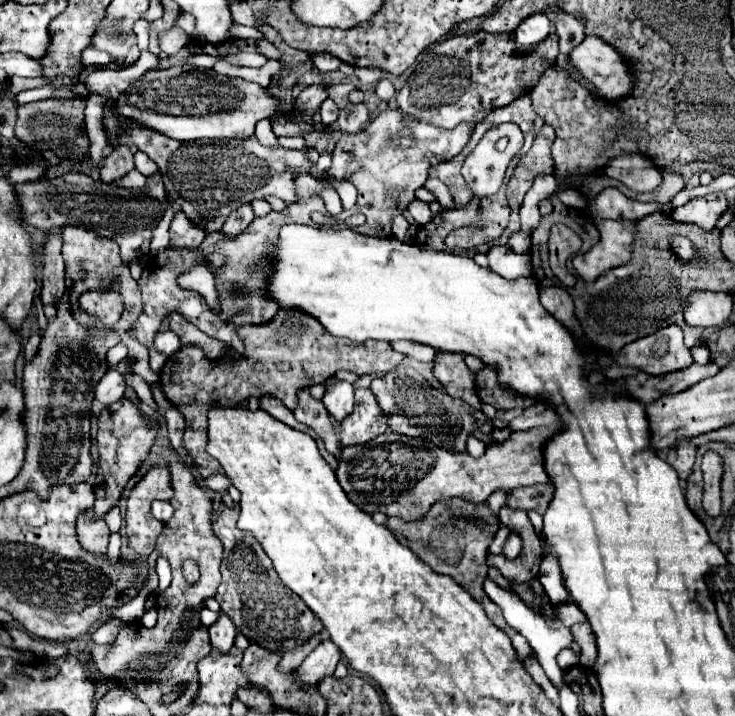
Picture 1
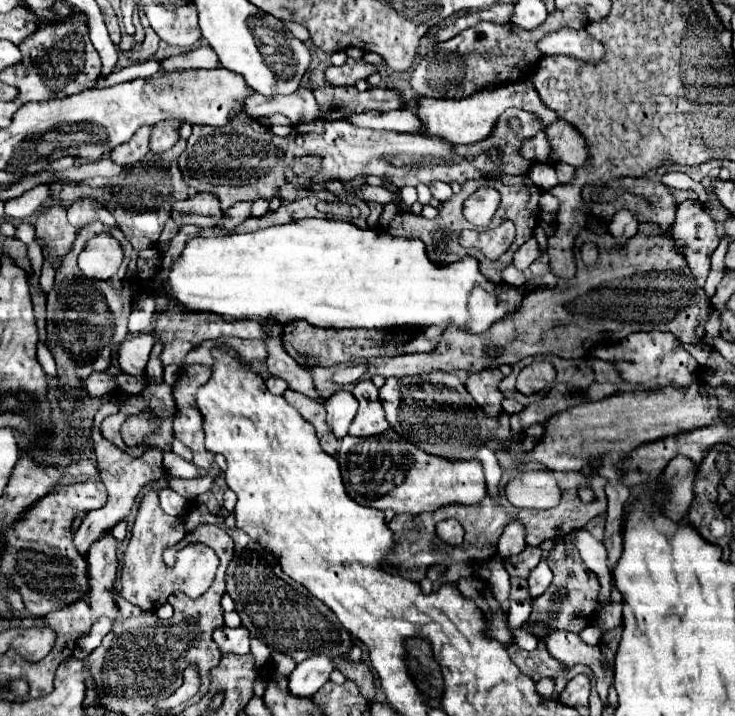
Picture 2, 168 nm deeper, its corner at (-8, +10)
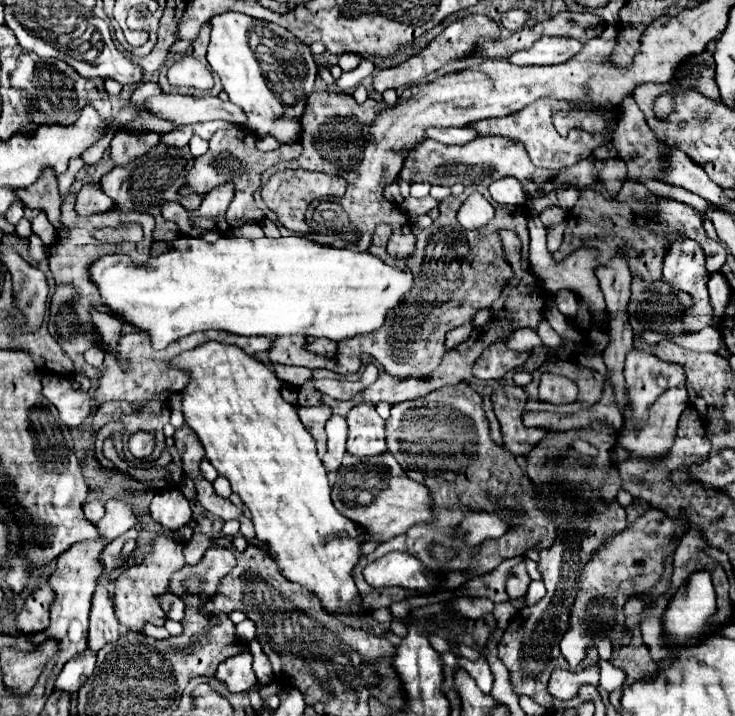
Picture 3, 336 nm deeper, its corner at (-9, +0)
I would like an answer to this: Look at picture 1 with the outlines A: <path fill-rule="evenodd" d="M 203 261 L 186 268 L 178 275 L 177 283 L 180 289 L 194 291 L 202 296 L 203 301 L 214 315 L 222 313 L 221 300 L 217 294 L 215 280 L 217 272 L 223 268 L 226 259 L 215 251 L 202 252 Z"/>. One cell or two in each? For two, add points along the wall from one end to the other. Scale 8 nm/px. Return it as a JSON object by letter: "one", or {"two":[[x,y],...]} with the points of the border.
{"A":"one"}

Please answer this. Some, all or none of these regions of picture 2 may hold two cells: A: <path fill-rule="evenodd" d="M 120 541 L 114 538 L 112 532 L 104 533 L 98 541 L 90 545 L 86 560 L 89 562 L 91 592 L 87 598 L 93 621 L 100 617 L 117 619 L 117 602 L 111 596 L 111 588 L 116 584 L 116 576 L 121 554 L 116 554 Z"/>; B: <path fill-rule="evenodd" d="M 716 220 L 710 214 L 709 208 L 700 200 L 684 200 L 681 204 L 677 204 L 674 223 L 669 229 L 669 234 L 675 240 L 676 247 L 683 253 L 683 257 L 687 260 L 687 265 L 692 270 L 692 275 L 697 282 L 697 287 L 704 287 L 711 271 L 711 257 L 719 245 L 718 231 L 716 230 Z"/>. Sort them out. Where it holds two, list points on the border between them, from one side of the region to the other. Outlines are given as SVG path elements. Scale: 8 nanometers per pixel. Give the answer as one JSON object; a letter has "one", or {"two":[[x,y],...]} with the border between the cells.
{"A":"one","B":"one"}

